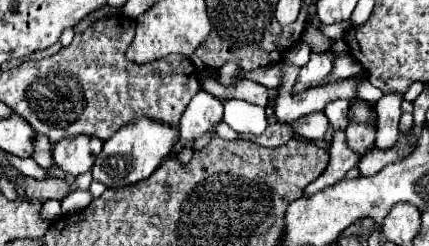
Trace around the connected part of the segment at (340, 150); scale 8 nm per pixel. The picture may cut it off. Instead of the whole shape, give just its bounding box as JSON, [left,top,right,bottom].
[304,130,360,196]

